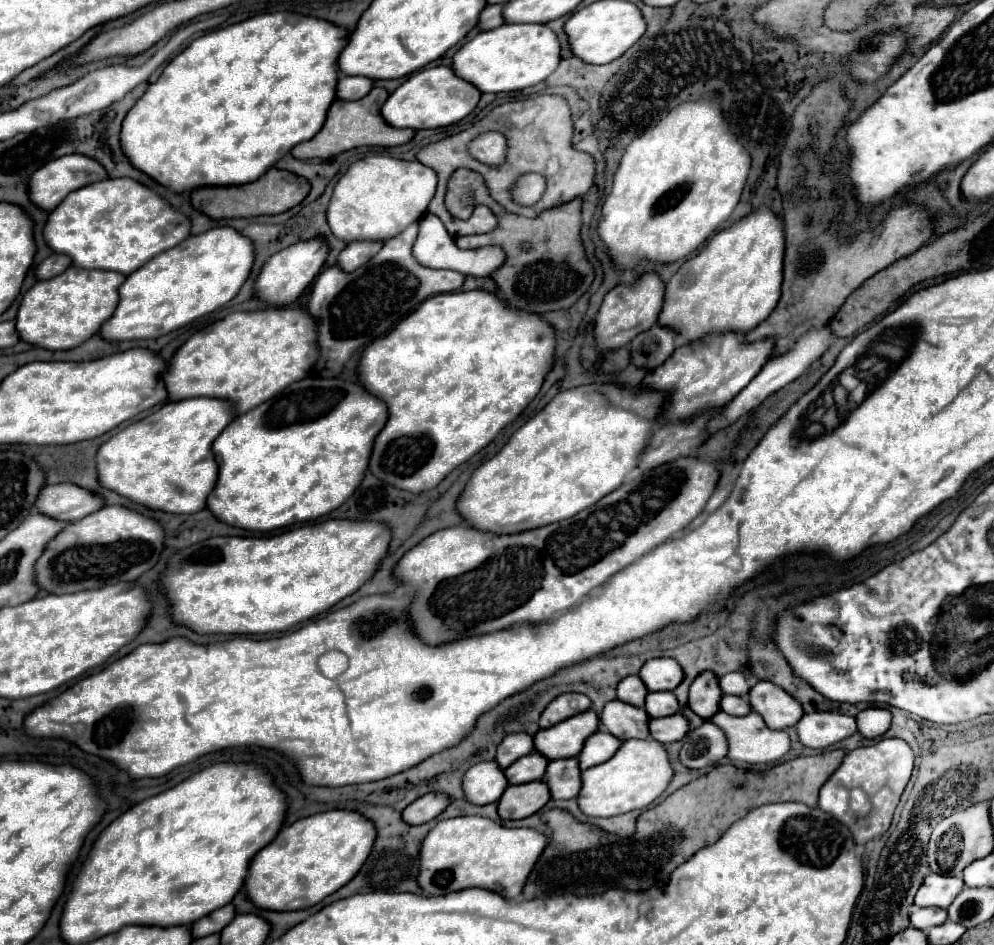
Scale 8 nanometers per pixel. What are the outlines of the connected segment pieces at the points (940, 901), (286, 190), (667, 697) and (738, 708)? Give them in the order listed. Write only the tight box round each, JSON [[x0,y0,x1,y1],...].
[[914,874,964,908],[192,168,310,220],[644,692,680,718],[720,696,752,716]]

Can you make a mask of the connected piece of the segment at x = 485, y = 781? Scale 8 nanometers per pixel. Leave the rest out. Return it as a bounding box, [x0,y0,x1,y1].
[462,760,508,806]

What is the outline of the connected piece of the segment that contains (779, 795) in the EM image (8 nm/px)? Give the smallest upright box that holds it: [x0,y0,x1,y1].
[522,750,844,900]

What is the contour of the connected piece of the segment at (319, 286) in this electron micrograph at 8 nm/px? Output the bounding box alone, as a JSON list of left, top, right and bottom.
[306,222,464,378]

